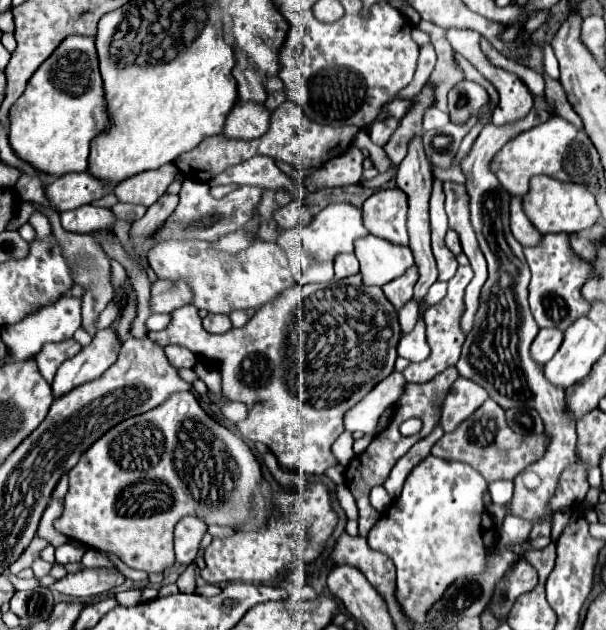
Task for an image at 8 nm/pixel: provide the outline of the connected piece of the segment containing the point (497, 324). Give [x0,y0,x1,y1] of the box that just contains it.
[455,109,577,539]

